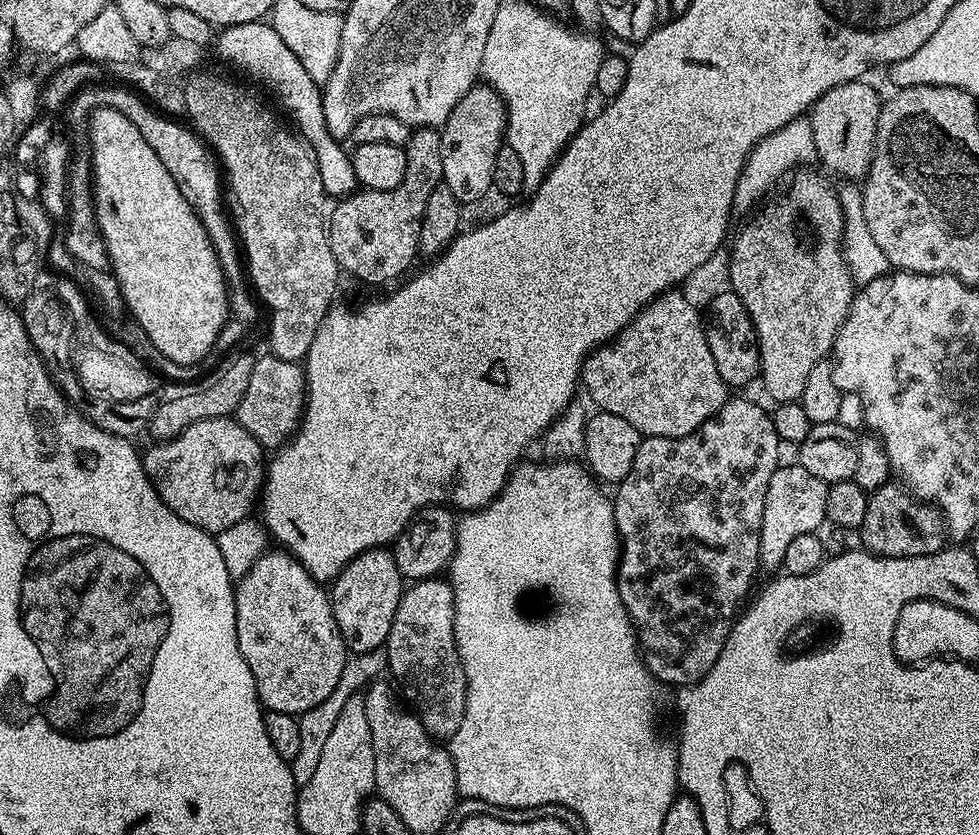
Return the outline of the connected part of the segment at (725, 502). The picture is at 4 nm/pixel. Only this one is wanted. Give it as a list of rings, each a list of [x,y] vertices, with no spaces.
[[[729,398],[709,420],[702,422],[702,426],[698,426],[698,430],[694,430],[690,434],[678,438],[643,437],[638,446],[638,454],[634,454],[634,466],[630,466],[630,474],[626,474],[626,478],[622,478],[620,483],[615,485],[614,518],[616,519],[616,532],[620,536],[620,567],[616,569],[616,589],[626,606],[628,617],[632,620],[632,627],[636,629],[639,647],[643,649],[644,665],[661,685],[688,684],[688,686],[695,686],[703,676],[709,675],[712,669],[719,665],[725,655],[724,643],[728,640],[728,631],[731,628],[733,631],[733,617],[737,615],[738,609],[745,603],[744,595],[748,591],[750,591],[749,593],[753,591],[752,583],[756,580],[756,572],[761,571],[762,510],[766,506],[766,490],[770,486],[770,478],[776,473],[782,460],[780,448],[782,449],[782,441],[774,430],[774,422],[767,407],[764,409],[762,405],[755,404],[752,400]]]

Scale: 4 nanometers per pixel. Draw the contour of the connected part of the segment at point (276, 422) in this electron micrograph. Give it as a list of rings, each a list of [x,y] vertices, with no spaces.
[[[271,354],[257,355],[254,370],[250,370],[246,394],[242,394],[242,402],[238,402],[234,418],[259,442],[261,448],[281,448],[300,426],[307,390],[303,367],[297,361],[283,360]]]

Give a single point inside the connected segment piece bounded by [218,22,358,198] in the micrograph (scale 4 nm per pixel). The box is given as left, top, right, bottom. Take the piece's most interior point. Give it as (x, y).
(255, 49)

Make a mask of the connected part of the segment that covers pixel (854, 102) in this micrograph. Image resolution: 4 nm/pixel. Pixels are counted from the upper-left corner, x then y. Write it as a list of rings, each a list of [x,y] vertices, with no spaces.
[[[839,84],[838,86],[834,86],[832,90],[826,90],[826,94],[822,94],[822,98],[818,98],[818,102],[813,104],[810,112],[810,119],[812,121],[812,137],[814,138],[814,142],[816,143],[816,156],[818,160],[821,160],[822,163],[825,164],[826,167],[829,168],[830,171],[833,172],[836,176],[845,176],[843,179],[848,182],[860,182],[863,181],[864,177],[868,174],[868,167],[870,166],[870,162],[872,161],[872,143],[876,141],[876,113],[877,109],[872,108],[872,100],[868,97],[868,92],[864,88],[856,88],[860,86],[853,86],[852,84]]]

